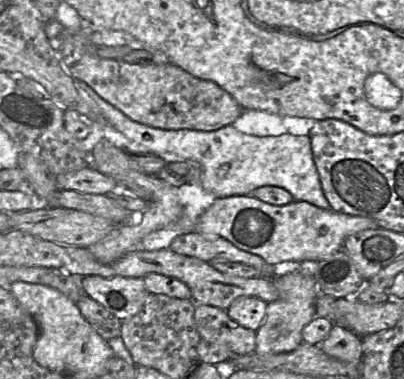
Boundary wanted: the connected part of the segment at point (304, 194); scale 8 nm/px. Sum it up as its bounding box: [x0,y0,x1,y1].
[73,79,330,209]

